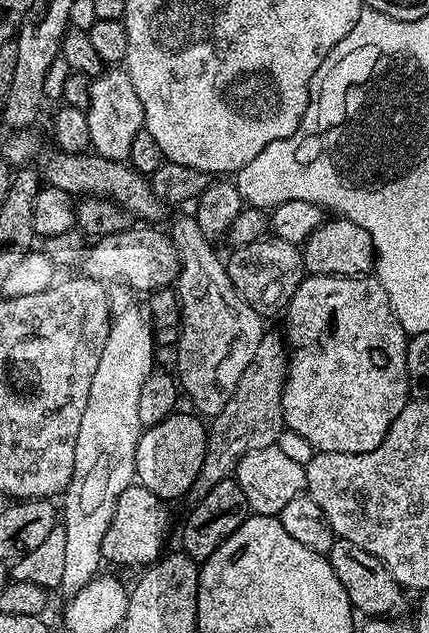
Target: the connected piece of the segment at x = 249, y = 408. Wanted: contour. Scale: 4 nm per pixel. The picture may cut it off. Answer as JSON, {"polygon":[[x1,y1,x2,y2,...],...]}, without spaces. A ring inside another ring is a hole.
{"polygon":[[269,333,262,334,259,349,255,349,251,365,243,369,243,377,239,377,235,393,231,393,227,405,223,405,221,412,212,416,207,427,203,465,189,489,190,500,196,501,207,497,207,493,211,493,211,489,219,485,221,479,230,478,236,472,237,463,247,453,255,449,267,449,276,444,285,427,283,389,289,372,290,348,286,340,282,339]]}

